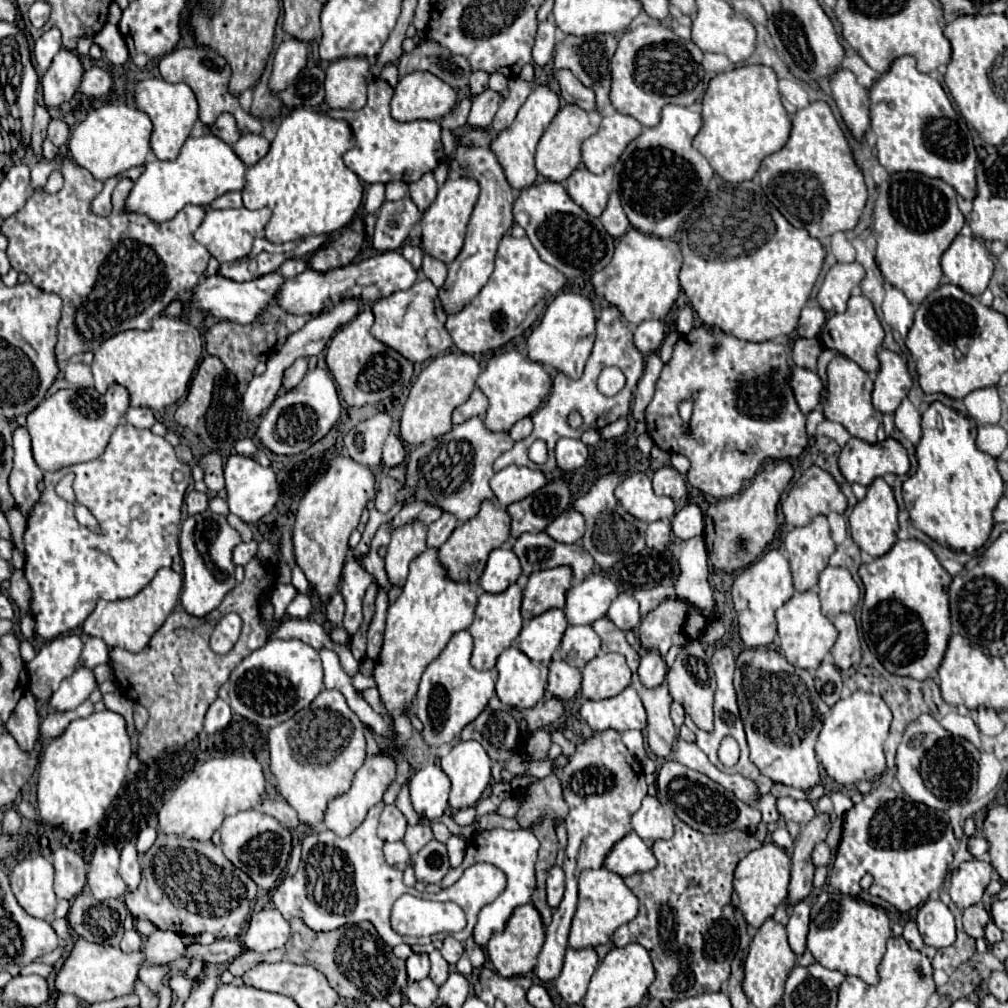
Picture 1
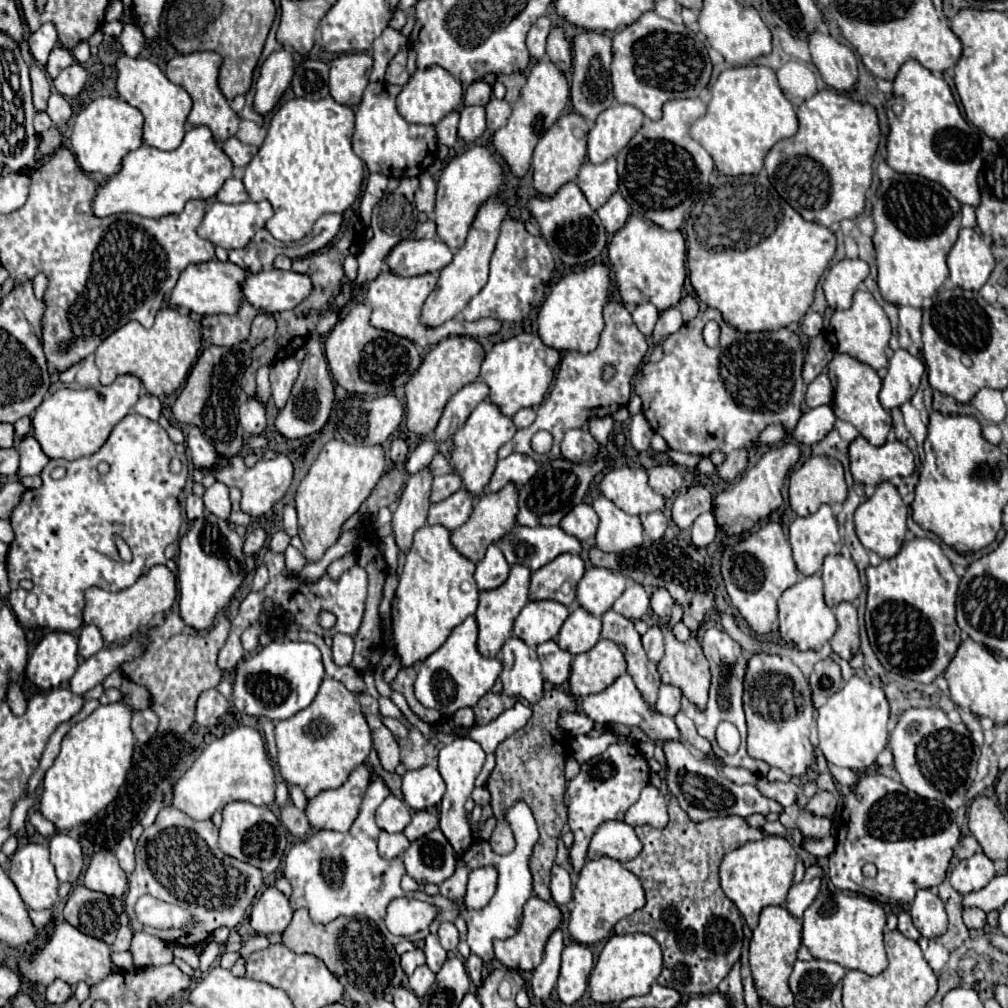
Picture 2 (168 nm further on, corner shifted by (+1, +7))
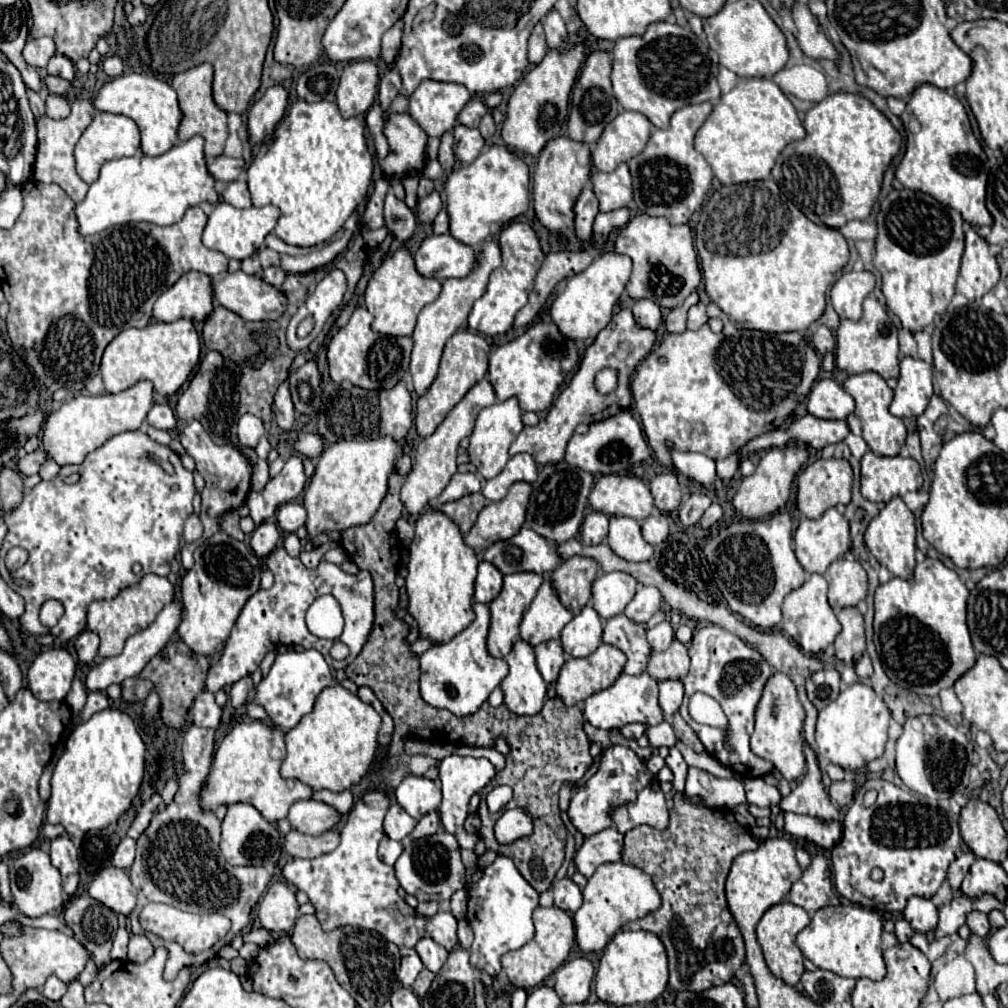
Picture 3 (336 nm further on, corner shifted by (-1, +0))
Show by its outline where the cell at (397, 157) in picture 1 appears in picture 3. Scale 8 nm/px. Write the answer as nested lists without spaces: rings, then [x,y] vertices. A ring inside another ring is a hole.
[[[390,113],[384,125],[386,139],[390,143],[390,153],[386,159],[380,159],[380,167],[386,177],[404,177],[404,175],[418,175],[424,165],[426,165],[426,139],[428,135],[422,131],[422,127],[406,113],[406,115],[396,115]]]

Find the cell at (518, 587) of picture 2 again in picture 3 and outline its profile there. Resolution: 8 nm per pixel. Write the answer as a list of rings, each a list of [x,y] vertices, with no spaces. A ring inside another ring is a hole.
[[[512,573],[504,577],[504,587],[500,595],[490,603],[492,623],[490,623],[490,633],[488,633],[488,651],[492,657],[504,657],[510,653],[514,641],[518,639],[518,625],[522,621],[522,615],[528,609],[530,601],[534,599],[542,581],[544,577],[538,573]]]

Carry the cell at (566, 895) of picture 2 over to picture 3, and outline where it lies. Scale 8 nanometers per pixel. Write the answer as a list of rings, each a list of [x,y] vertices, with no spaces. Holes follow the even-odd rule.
[[[568,877],[560,879],[554,885],[554,905],[564,909],[566,913],[574,913],[582,905],[582,891],[580,891],[580,887],[572,879],[568,879]]]

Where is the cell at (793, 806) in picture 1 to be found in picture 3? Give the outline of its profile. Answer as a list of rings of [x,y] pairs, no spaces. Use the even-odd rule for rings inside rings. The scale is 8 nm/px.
[[[754,777],[754,779],[746,779],[746,801],[750,805],[758,805],[758,807],[770,807],[770,805],[778,805],[782,795],[776,787],[766,785],[762,777]]]

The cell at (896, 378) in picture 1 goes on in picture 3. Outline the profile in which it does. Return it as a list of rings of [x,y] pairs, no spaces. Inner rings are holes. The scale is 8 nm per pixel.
[[[904,357],[900,361],[900,379],[894,389],[890,413],[896,417],[918,417],[932,397],[932,365],[918,357]]]

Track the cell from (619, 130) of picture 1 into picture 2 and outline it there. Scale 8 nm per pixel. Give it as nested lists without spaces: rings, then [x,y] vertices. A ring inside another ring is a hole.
[[[614,104],[604,110],[588,132],[588,160],[600,164],[616,156],[640,130],[642,120],[644,114],[628,104]]]

